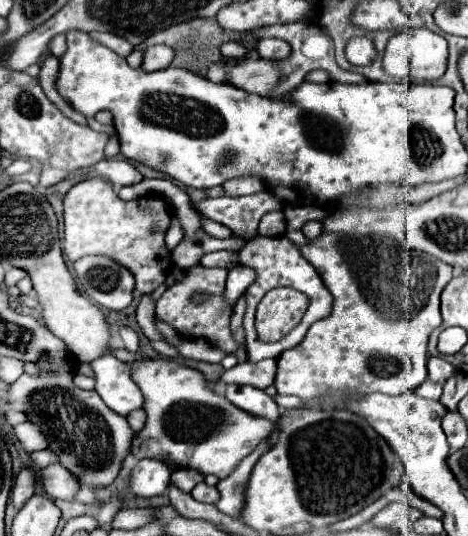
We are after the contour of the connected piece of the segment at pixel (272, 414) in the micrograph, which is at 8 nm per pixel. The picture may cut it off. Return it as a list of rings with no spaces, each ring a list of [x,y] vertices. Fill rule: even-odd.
[[[227,385],[225,397],[239,409],[243,409],[249,415],[269,419],[275,423],[279,419],[279,407],[277,403],[261,389],[245,387],[245,385]]]

